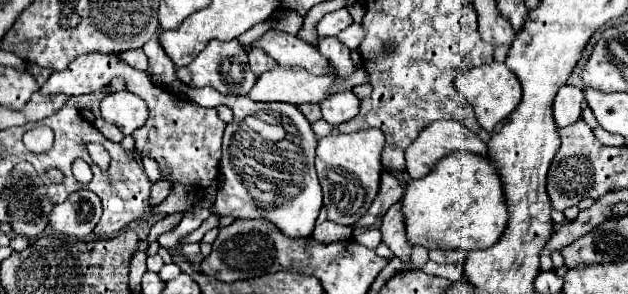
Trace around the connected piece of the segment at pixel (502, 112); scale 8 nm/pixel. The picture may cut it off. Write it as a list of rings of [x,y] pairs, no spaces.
[[[493,62],[493,64],[483,64],[477,68],[471,68],[457,78],[455,86],[467,98],[467,102],[473,106],[479,126],[487,132],[493,132],[493,128],[501,120],[505,120],[521,102],[521,84],[519,84],[517,76],[503,62]]]

